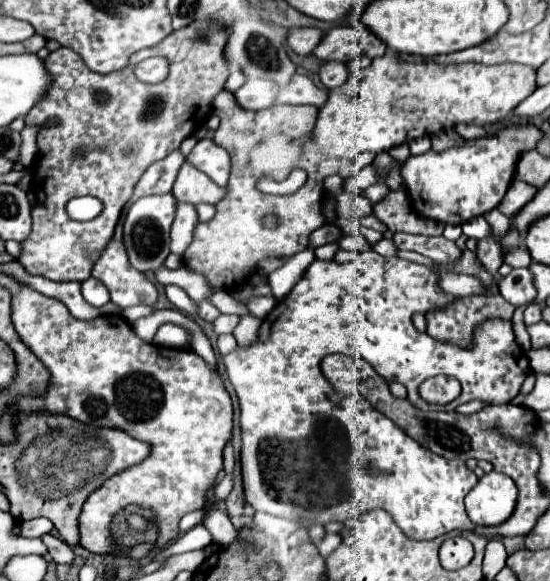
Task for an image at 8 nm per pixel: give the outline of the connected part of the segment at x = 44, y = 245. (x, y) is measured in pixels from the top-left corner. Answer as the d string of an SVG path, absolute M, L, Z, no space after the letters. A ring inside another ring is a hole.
M210 17L194 21L190 27L172 31L162 43L136 51L128 65L120 71L112 73L94 73L90 71L80 55L72 49L56 49L46 59L46 69L52 75L52 87L50 95L38 103L26 117L26 125L36 125L38 131L38 159L32 169L32 193L36 195L36 203L32 207L32 231L30 239L24 239L18 263L30 273L30 275L42 275L52 281L86 281L90 277L90 271L100 257L100 251L108 245L112 239L114 227L118 223L120 211L126 205L126 201L132 195L134 185L138 183L140 175L158 159L164 159L170 151L178 149L180 143L192 135L208 117L212 111L214 95L220 93L228 79L228 63L224 61L224 45L230 31ZM148 57L164 57L168 61L168 77L160 83L142 83L134 75L134 65L148 59ZM106 91L110 95L106 105L96 103L96 93ZM56 117L60 123L56 127L46 129L44 121ZM92 195L98 197L104 203L104 211L88 221L88 223L76 223L66 213L66 203L72 197Z

